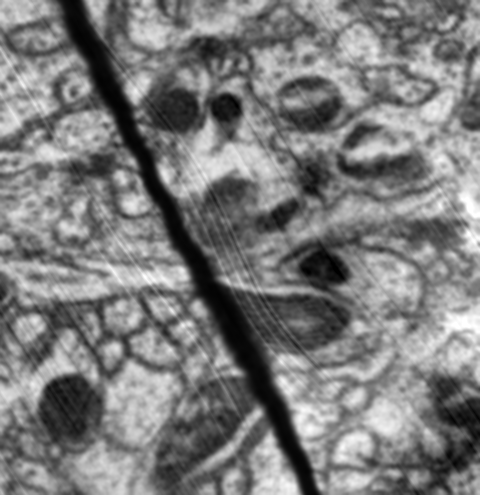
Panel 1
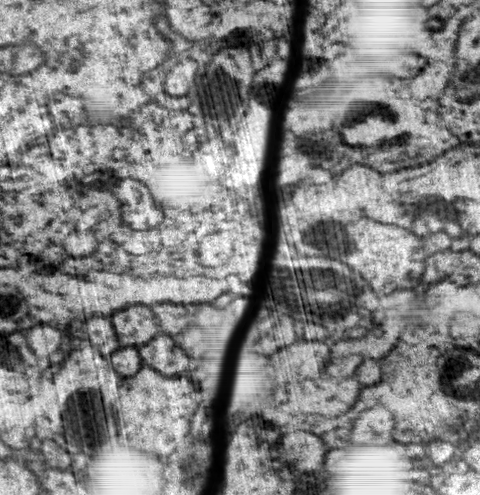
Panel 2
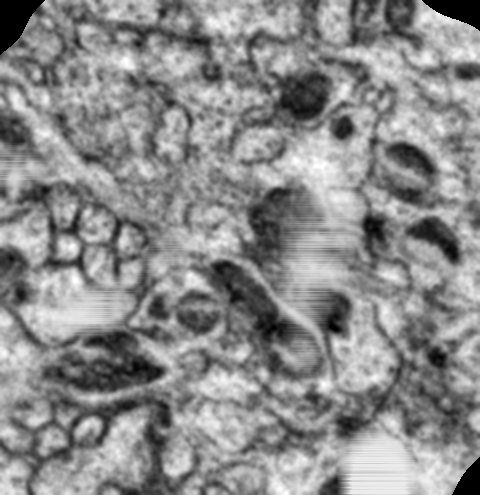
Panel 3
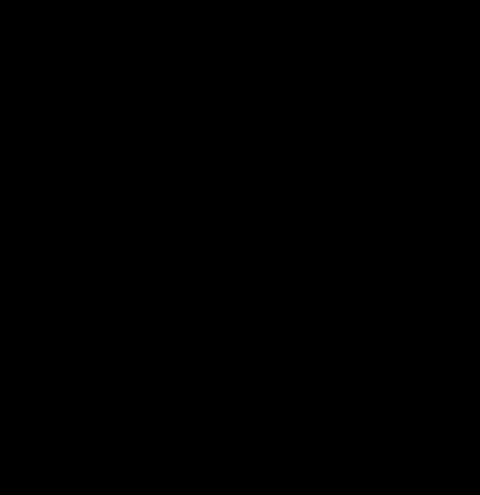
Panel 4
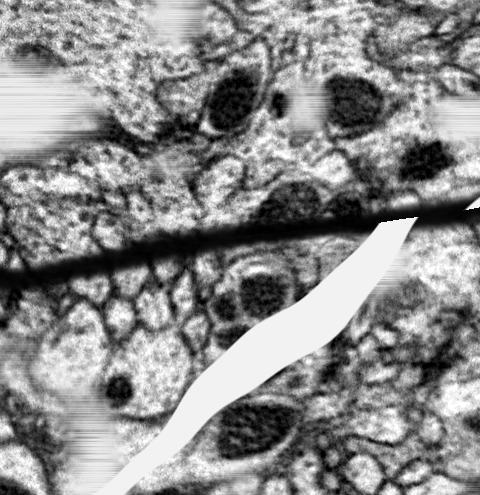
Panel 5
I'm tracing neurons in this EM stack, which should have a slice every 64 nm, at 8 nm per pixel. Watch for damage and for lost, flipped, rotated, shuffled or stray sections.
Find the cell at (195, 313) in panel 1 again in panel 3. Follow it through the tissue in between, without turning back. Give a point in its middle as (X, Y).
(160, 264)

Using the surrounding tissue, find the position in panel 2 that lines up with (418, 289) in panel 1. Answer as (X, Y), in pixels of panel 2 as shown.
(420, 264)

